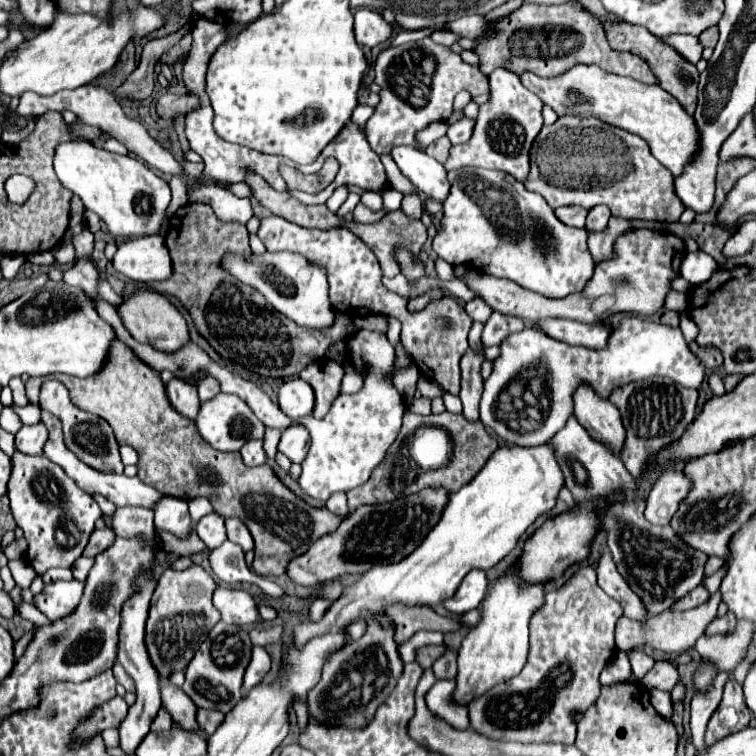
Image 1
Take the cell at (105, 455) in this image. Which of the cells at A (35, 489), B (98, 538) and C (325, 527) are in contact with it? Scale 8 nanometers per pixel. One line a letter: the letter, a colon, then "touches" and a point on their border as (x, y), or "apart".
A: apart
B: apart
C: touches (88, 411)

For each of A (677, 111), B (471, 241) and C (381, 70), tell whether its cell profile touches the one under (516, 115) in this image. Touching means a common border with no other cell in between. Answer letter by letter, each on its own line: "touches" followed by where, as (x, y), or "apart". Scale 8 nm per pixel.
A: touches (530, 90)
B: touches (489, 169)
C: touches (489, 84)

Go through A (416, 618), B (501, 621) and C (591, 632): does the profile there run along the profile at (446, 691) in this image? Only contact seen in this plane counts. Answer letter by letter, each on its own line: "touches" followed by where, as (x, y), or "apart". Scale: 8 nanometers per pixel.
A: apart
B: touches (455, 699)
C: touches (468, 716)

